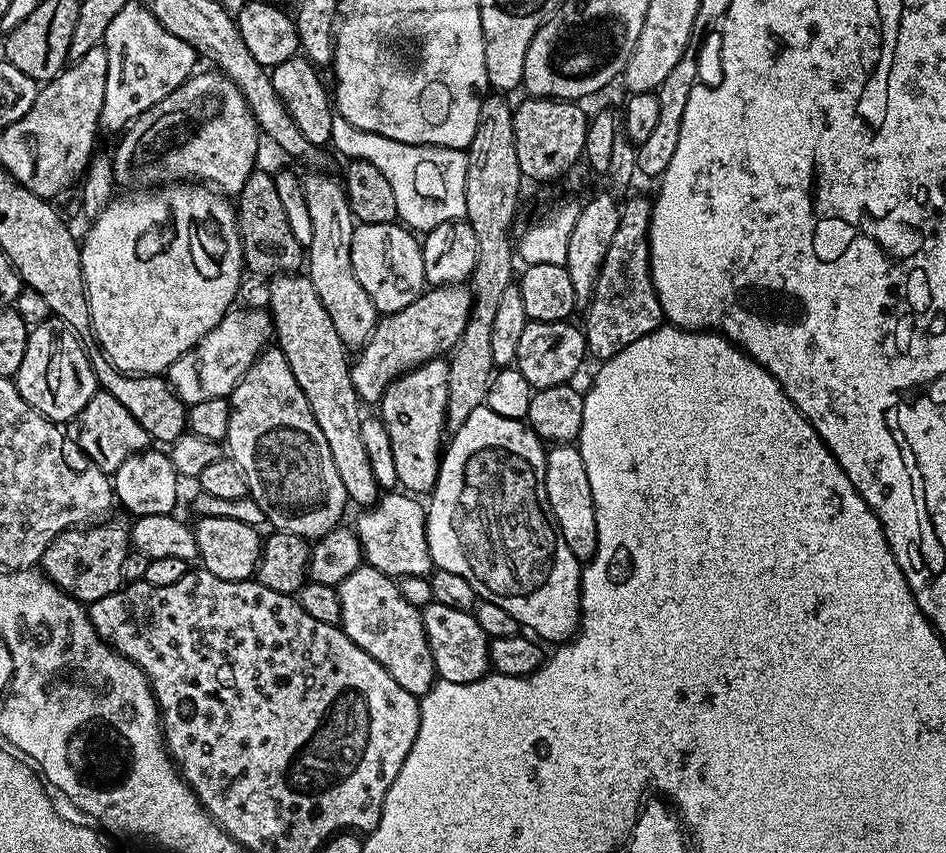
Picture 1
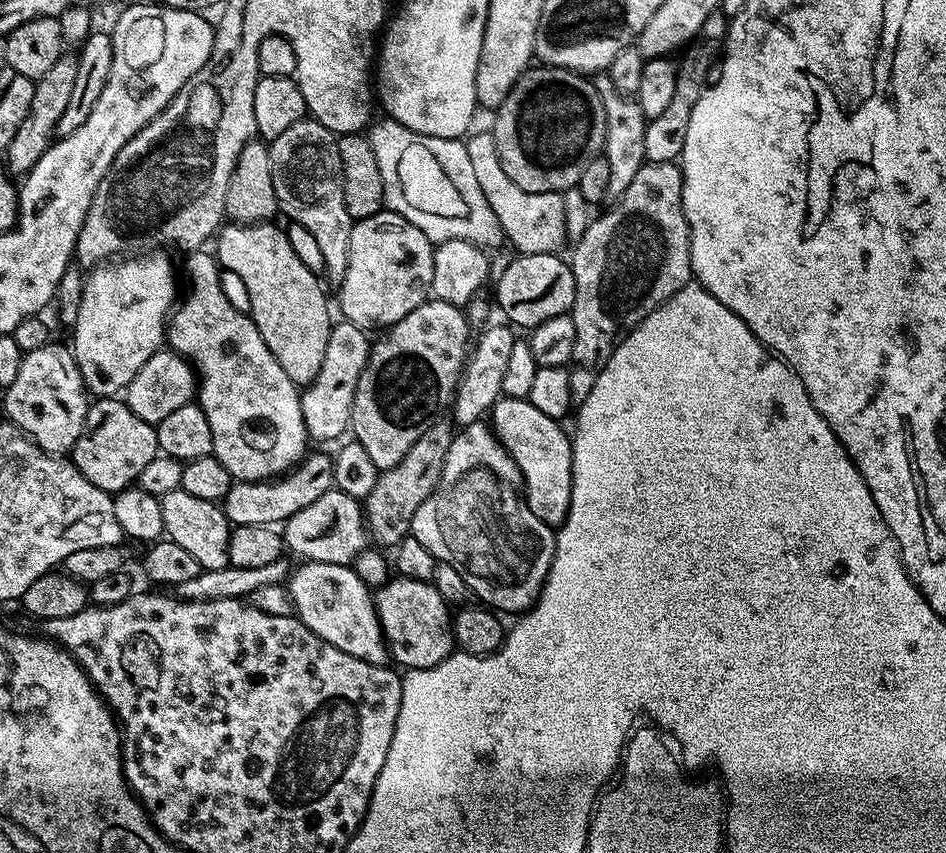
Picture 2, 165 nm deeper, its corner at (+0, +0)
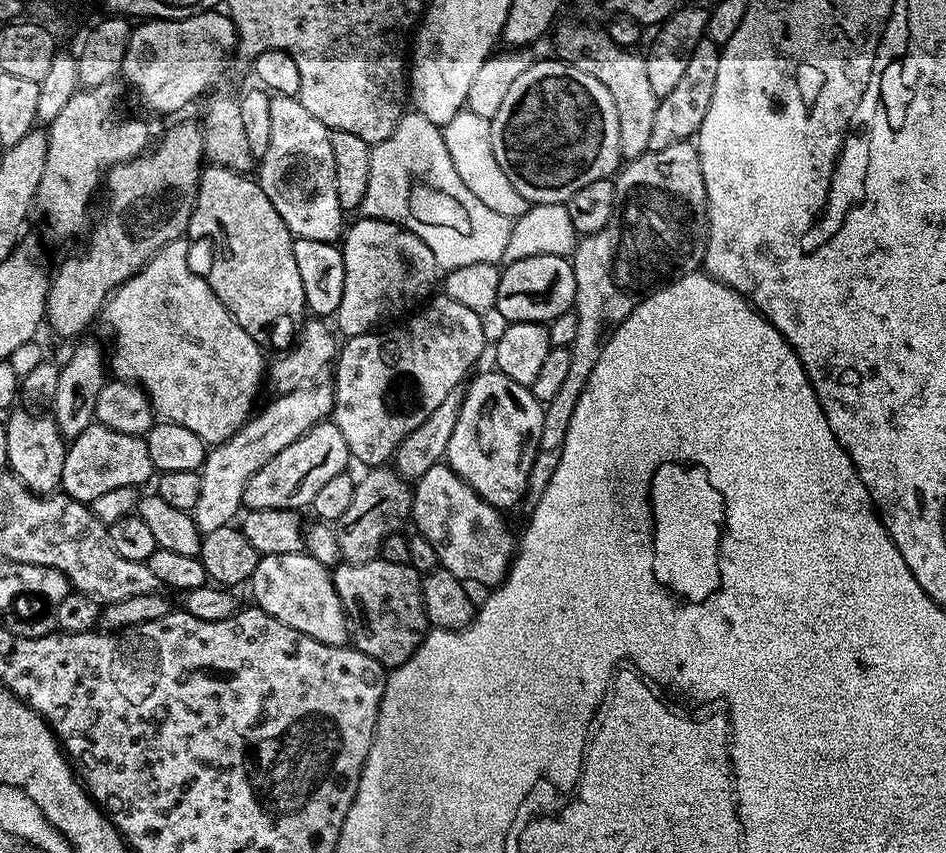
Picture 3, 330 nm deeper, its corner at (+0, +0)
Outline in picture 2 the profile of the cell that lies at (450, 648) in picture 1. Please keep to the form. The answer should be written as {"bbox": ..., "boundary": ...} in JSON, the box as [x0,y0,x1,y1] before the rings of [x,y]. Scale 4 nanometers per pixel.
{"bbox":[374,578,453,669],"boundary":[[[392,578],[378,589],[374,599],[384,640],[388,643],[388,655],[401,664],[401,669],[433,668],[452,655],[453,613],[432,582]]]}

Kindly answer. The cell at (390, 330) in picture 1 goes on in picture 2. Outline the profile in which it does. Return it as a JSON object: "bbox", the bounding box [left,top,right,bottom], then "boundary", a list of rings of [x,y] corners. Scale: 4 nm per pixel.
{"bbox":[300,322,370,441],"boundary":[[[347,322],[333,323],[330,339],[326,341],[326,358],[322,358],[322,370],[318,370],[318,378],[314,378],[300,394],[302,418],[308,431],[309,441],[339,441],[343,432],[349,431],[352,422],[354,394],[358,386],[358,378],[368,361],[370,351],[369,333],[365,329]]]}

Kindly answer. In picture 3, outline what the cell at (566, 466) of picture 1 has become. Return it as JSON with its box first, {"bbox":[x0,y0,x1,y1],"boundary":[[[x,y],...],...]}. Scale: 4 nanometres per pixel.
{"bbox":[446,370,544,510],"boundary":[[[498,370],[491,371],[473,375],[463,389],[462,410],[458,410],[458,422],[454,434],[450,434],[446,463],[487,504],[507,510],[515,504],[517,507],[528,489],[538,438],[542,438],[544,404],[534,398],[531,388],[506,378]]]}

